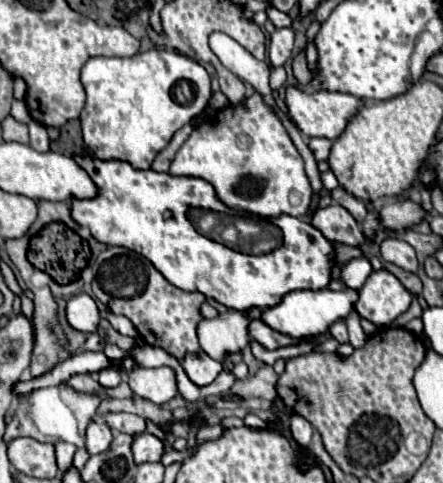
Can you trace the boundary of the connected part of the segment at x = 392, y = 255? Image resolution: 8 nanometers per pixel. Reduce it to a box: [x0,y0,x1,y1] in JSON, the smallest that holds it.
[380,238,416,272]

